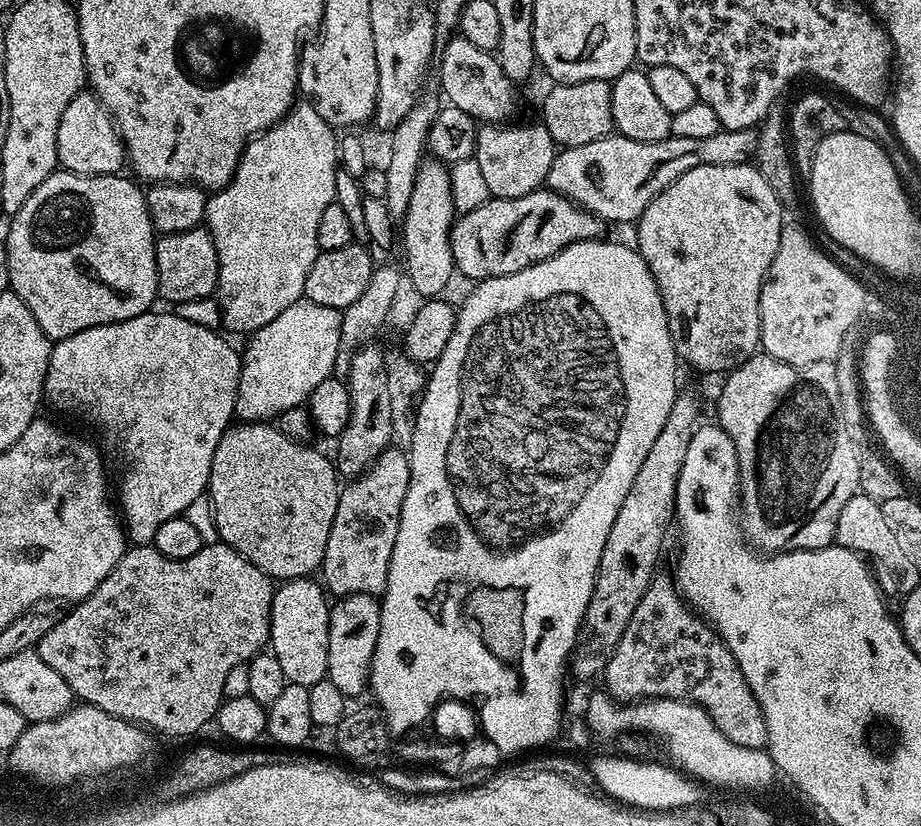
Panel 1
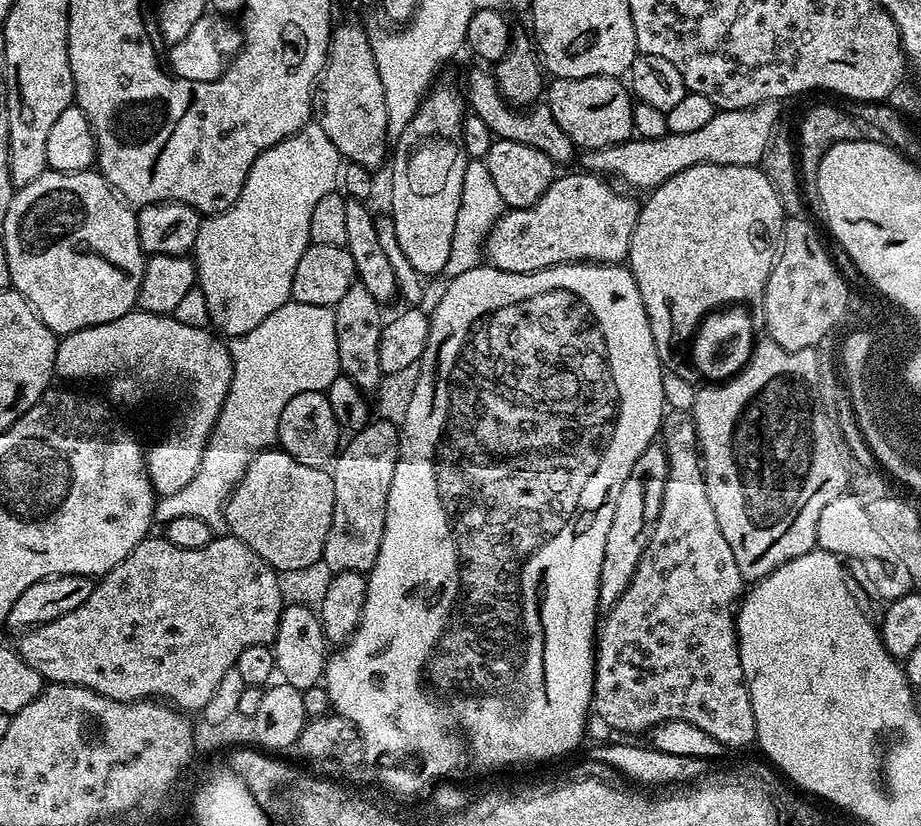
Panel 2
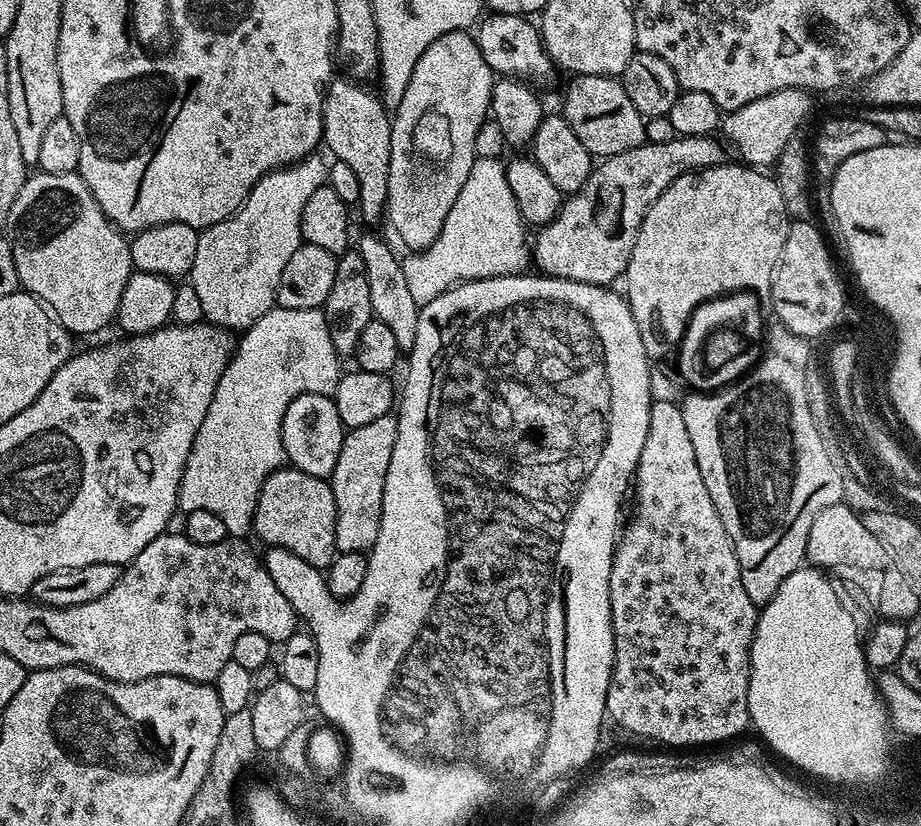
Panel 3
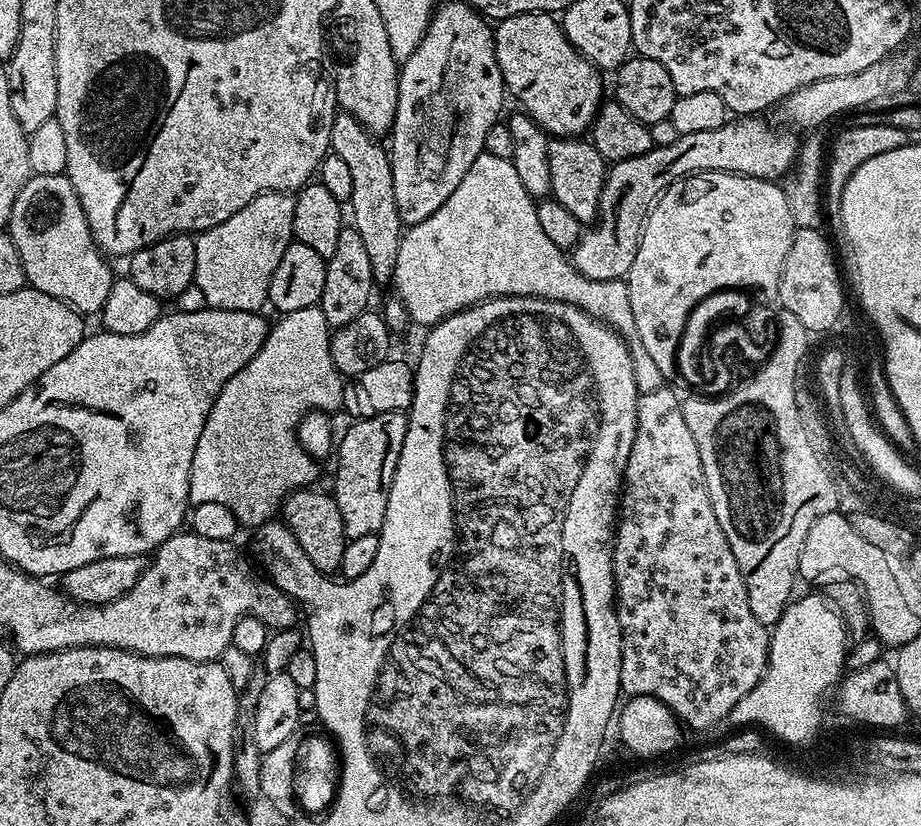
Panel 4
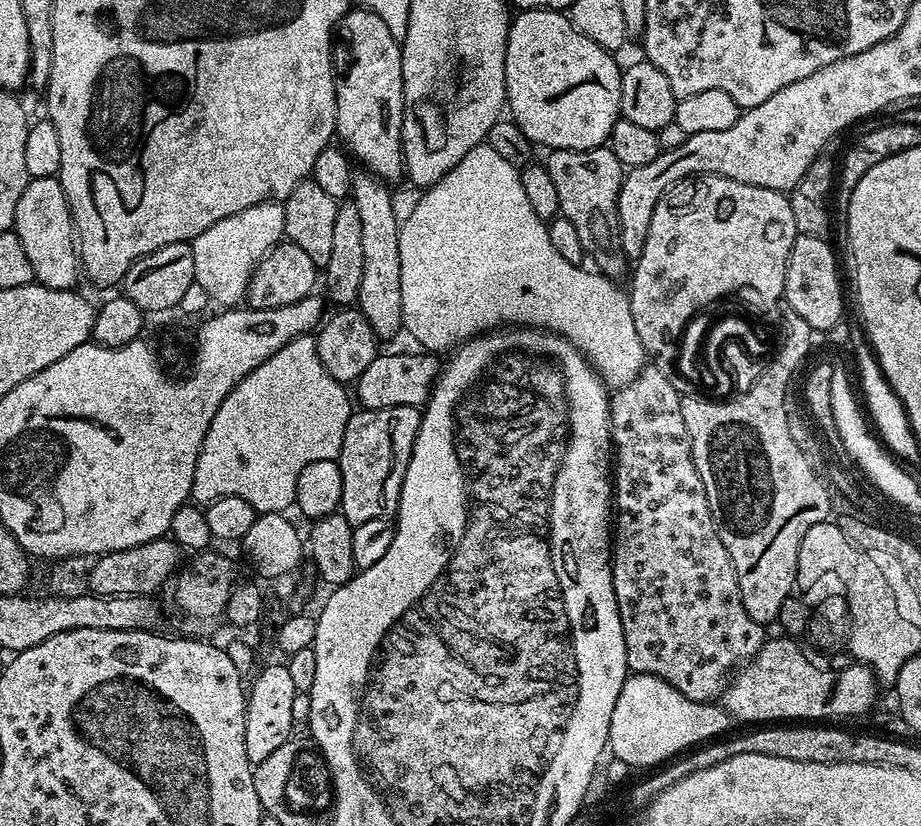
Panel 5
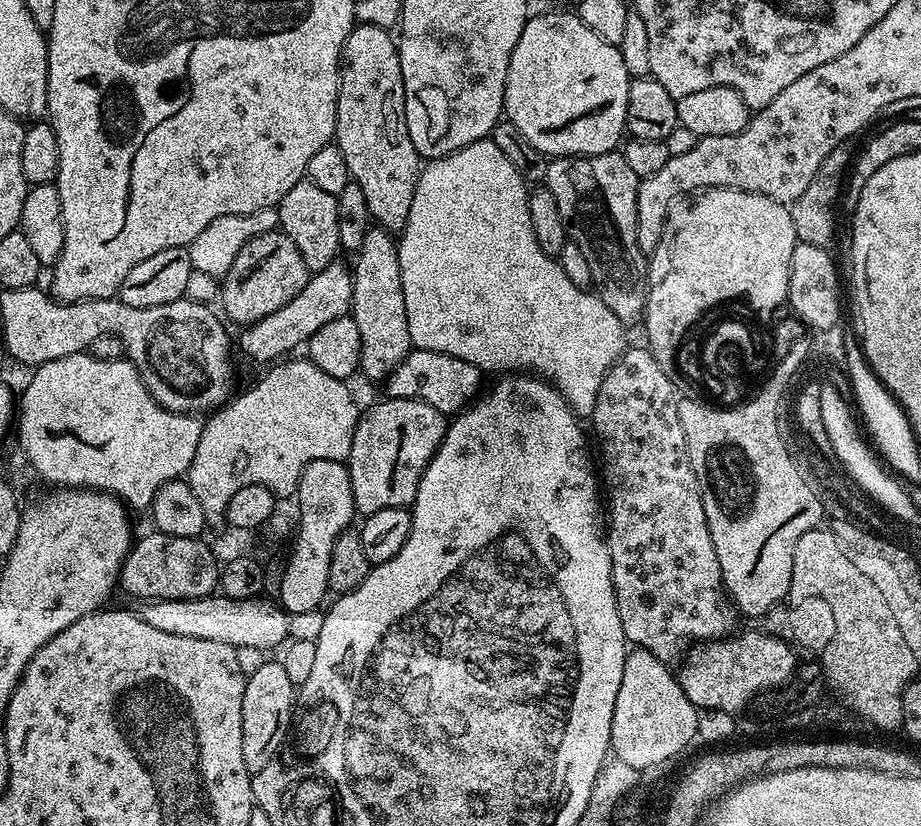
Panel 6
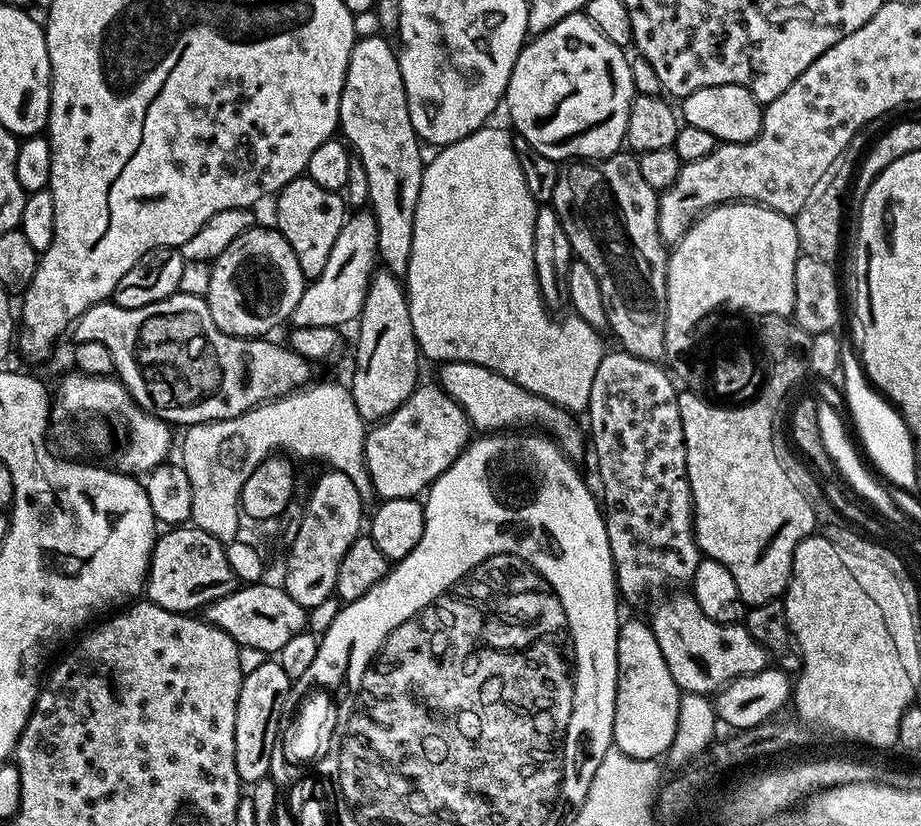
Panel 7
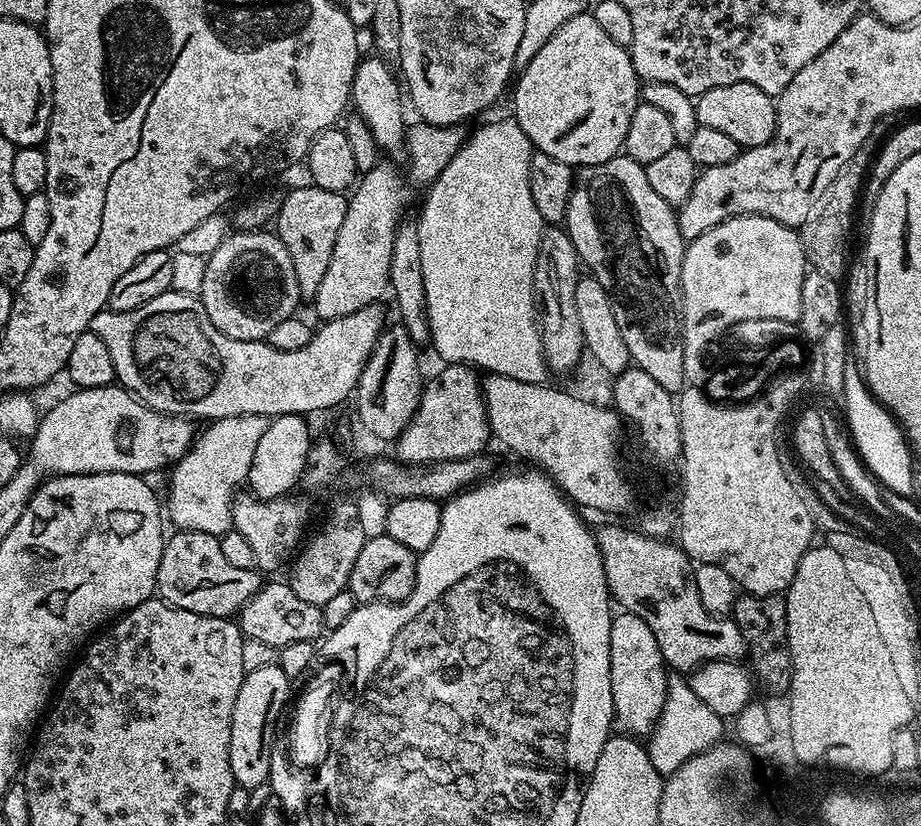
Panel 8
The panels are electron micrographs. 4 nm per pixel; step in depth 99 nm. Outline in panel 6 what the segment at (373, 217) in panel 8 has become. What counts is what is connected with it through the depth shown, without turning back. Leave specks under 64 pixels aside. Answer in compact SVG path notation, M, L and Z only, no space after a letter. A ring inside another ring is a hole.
M337 262L326 266L326 270L311 273L306 286L302 286L300 293L290 302L286 302L286 306L274 310L274 314L266 314L266 318L258 322L247 325L241 331L244 333L240 336L240 344L238 340L239 351L241 348L250 359L267 365L277 358L295 353L292 351L299 344L300 347L307 345L310 337L318 334L318 330L322 330L326 322L334 322L334 318L349 315L352 307L352 274L347 267L343 268L342 264Z

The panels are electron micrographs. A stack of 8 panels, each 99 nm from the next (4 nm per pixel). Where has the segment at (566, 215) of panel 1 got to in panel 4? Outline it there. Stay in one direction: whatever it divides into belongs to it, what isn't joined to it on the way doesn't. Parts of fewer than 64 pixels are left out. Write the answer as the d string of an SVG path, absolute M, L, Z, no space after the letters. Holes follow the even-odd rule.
M760 114L732 118L718 130L686 134L680 136L678 142L670 142L670 146L654 146L646 154L638 154L638 158L615 161L604 178L598 215L591 227L581 235L576 247L571 249L572 265L591 280L624 280L630 266L638 263L636 255L640 245L640 232L644 229L648 211L675 180L683 180L685 176L691 176L694 172L733 172L739 176L753 176L759 180L773 182L787 176L792 165L796 163L796 151L800 149L801 141L798 136L796 140L795 131L783 132L780 128L771 128L764 119Z

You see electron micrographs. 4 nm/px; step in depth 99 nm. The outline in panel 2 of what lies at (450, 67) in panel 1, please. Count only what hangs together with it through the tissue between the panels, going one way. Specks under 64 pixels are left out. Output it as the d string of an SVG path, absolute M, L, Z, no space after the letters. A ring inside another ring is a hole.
M472 68L468 72L468 92L466 91L466 104L471 115L482 118L486 126L490 126L493 137L502 140L522 142L526 146L534 146L534 150L542 150L546 158L550 158L553 164L563 166L572 160L572 155L578 152L573 140L554 122L554 114L550 114L547 103L540 102L527 110L521 110L508 101L503 100L496 85L495 75L484 68Z

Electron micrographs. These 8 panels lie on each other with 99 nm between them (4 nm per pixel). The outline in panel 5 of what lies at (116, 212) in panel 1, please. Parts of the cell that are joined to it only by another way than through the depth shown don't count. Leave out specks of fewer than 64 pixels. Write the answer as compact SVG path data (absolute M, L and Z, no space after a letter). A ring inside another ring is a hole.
M56 176L29 179L22 198L18 198L14 230L18 234L18 242L22 242L26 255L30 257L30 266L34 266L35 283L45 284L48 288L72 290L77 287L76 279L81 279L82 269L76 225L72 222L68 199Z

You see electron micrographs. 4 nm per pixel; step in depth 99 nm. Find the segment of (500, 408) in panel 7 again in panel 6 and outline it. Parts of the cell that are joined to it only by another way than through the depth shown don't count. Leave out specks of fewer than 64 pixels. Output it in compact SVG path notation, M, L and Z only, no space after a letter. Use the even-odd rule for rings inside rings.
M413 348L406 358L402 358L400 365L388 375L387 395L393 400L398 398L421 400L434 406L434 410L439 412L459 414L471 401L477 399L481 391L480 376L482 377L482 369L462 358L454 358L450 354L442 354L434 350Z

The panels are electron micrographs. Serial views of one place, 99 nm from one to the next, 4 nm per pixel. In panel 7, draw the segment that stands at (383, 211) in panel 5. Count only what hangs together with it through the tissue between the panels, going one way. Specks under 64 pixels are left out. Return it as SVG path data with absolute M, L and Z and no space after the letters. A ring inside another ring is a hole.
M386 270L372 273L372 281L366 290L366 302L358 317L359 324L356 365L352 368L350 391L361 418L365 422L379 422L394 414L394 410L410 398L421 379L422 357L414 338L414 326L410 326L408 298L401 277Z

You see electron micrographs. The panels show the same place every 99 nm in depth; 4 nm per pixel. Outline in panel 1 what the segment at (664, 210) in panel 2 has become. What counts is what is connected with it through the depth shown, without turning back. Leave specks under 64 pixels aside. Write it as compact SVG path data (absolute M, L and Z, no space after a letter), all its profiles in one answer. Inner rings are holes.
M751 163L731 164L730 166L698 166L698 170L686 170L682 178L678 178L640 216L636 228L635 247L640 256L646 262L646 266L652 274L662 294L662 302L666 306L666 318L668 319L668 329L672 335L672 341L676 347L676 355L681 361L684 360L692 368L697 368L700 372L721 372L727 374L741 363L743 358L747 358L760 348L760 291L764 285L764 276L770 270L770 262L774 262L774 254L778 250L780 241L780 231L784 229L786 220L785 209L782 207L779 198L770 190L770 182L762 178L759 168Z

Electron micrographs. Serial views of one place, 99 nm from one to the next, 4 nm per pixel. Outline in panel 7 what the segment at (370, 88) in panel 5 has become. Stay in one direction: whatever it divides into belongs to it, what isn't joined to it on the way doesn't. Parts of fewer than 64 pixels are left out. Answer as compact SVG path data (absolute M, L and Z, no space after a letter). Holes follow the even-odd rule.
M380 34L361 36L352 47L350 62L346 66L346 82L342 86L339 131L355 159L362 162L362 167L366 169L366 179L370 182L368 204L376 219L376 254L379 263L390 274L404 278L408 275L410 249L414 246L414 210L418 206L418 190L422 190L426 156L420 153L422 141L410 122L397 49L393 45L391 48L383 38Z

